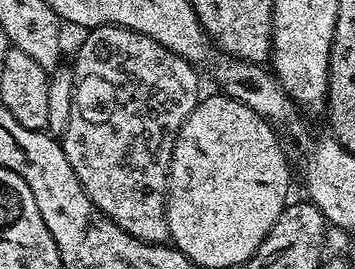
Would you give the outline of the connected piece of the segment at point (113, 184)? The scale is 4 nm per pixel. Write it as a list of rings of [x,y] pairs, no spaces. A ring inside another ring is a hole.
[[[117,26],[92,28],[75,52],[75,89],[71,113],[61,137],[65,158],[81,182],[85,194],[117,222],[125,234],[150,244],[161,244],[167,235],[167,185],[171,175],[173,146],[181,126],[199,105],[199,76],[196,65],[165,50],[140,32]]]

